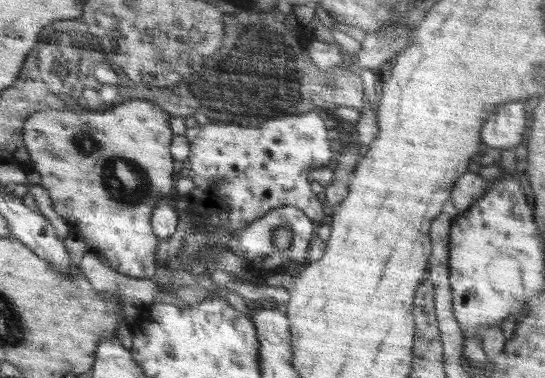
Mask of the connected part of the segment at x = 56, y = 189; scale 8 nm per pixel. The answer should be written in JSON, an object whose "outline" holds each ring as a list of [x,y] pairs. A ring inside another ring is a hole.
{"outline":[[[117,95],[112,104],[102,104],[102,101],[89,97],[78,113],[58,112],[47,107],[33,114],[25,124],[25,143],[31,169],[40,174],[41,185],[49,192],[54,212],[68,222],[74,233],[80,234],[82,242],[90,246],[95,254],[108,258],[112,270],[129,277],[154,277],[156,262],[160,258],[155,257],[160,238],[153,230],[152,216],[156,204],[172,190],[172,156],[168,148],[174,134],[170,132],[168,120],[170,114],[160,106],[144,100],[118,104]]]}

